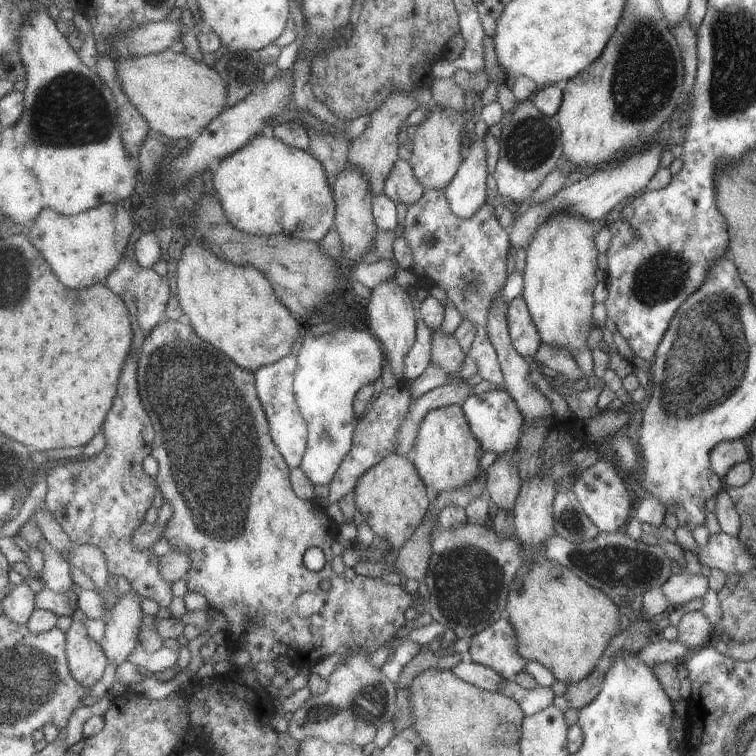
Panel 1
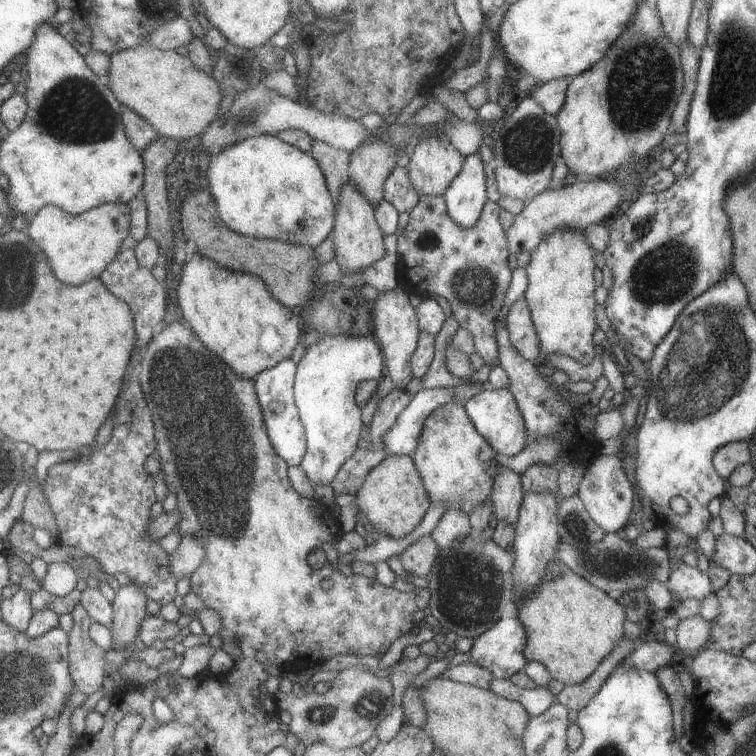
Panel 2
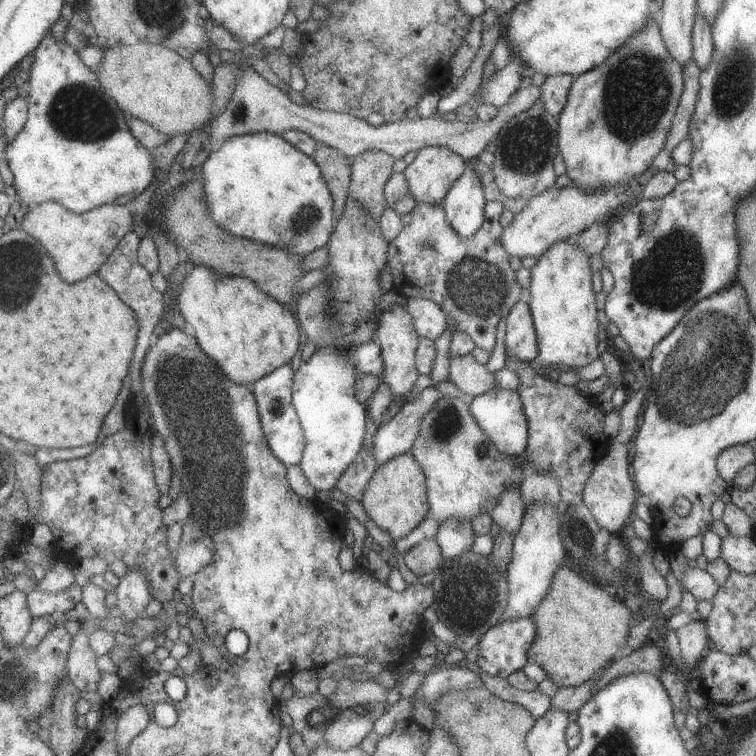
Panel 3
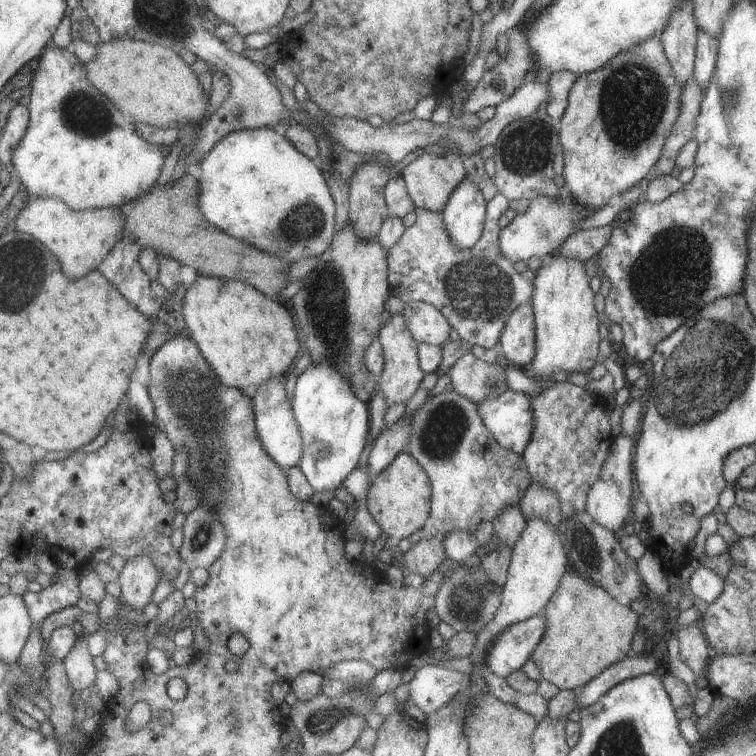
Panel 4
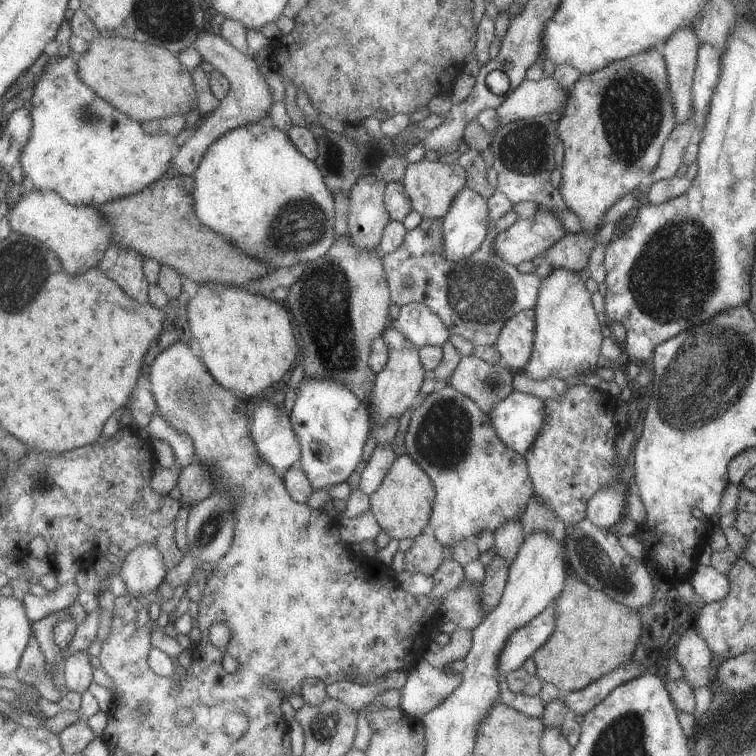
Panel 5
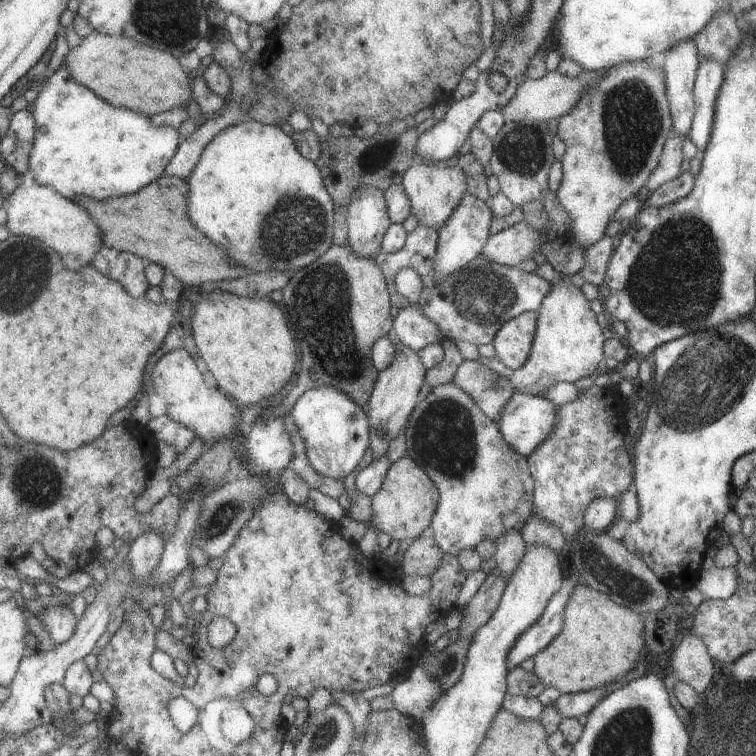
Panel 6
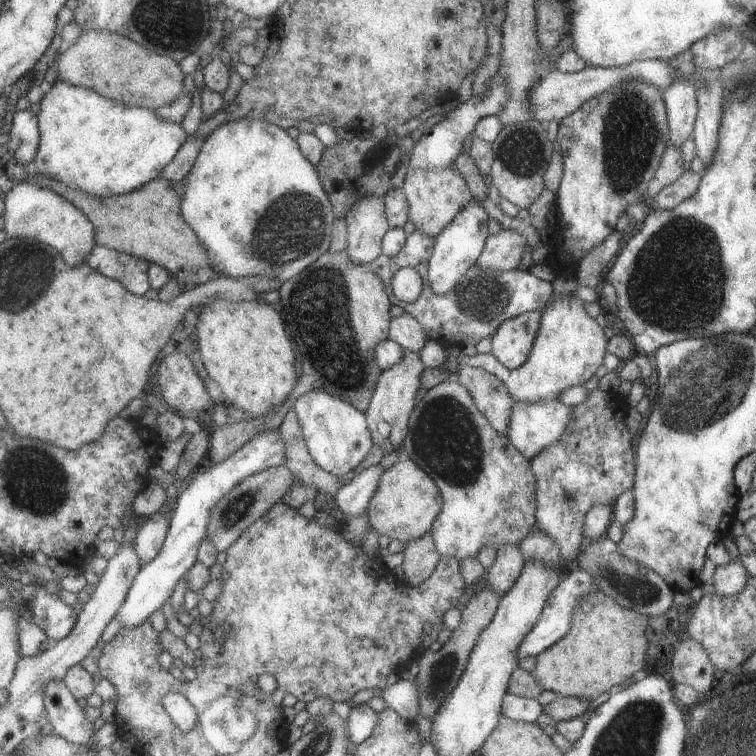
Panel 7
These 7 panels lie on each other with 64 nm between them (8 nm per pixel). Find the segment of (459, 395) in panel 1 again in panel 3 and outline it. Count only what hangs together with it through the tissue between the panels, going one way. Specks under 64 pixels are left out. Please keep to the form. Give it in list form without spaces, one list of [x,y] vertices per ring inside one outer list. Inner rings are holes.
[[[434,386],[427,387],[418,393],[417,398],[404,403],[393,418],[378,428],[373,453],[379,465],[412,450],[424,415],[442,397]]]

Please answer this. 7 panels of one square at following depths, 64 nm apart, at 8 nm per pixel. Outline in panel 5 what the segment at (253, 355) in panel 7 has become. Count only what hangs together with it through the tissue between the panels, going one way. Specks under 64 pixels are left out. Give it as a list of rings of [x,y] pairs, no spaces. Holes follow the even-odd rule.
[[[202,283],[199,284],[198,291],[194,298],[189,298],[187,301],[187,321],[191,328],[191,334],[193,336],[192,341],[200,344],[200,350],[202,351],[201,361],[207,366],[210,374],[215,378],[216,382],[220,383],[224,388],[235,392],[238,396],[248,401],[262,396],[267,396],[279,386],[281,386],[290,375],[288,370],[294,368],[296,364],[296,358],[298,358],[298,342],[296,342],[295,332],[292,332],[292,320],[290,320],[290,314],[286,312],[286,308],[280,304],[278,300],[272,302],[268,300],[260,293],[251,293],[239,284],[223,284],[223,283]]]

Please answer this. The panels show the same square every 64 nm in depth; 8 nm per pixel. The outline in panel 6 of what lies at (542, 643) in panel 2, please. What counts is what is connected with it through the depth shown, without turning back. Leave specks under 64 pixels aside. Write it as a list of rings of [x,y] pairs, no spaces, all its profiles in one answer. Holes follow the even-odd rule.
[[[578,584],[564,607],[563,627],[558,636],[533,659],[533,672],[547,688],[554,686],[562,695],[604,686],[626,675],[644,652],[644,616],[617,605],[603,592]]]

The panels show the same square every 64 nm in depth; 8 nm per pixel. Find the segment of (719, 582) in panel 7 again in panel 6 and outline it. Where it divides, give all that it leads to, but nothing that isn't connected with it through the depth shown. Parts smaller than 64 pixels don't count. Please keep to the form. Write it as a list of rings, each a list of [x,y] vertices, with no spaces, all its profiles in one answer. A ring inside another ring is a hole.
[[[734,567],[701,568],[695,587],[708,599],[727,599],[736,592],[738,584],[737,572]]]

